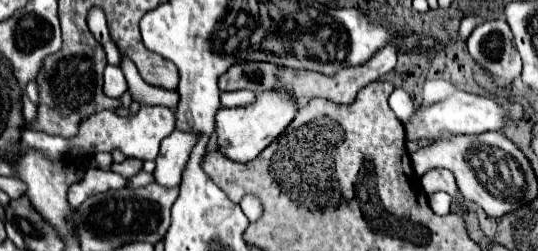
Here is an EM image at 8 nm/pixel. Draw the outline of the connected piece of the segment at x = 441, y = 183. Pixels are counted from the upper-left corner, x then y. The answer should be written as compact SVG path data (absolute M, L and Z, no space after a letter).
M433 168L427 174L423 174L421 182L423 182L423 190L427 194L433 194L437 190L445 190L445 192L449 192L453 196L453 200L461 202L465 208L469 206L469 202L465 202L463 198L459 198L459 192L457 192L457 186L455 186L455 178L453 178L453 174L449 170Z

